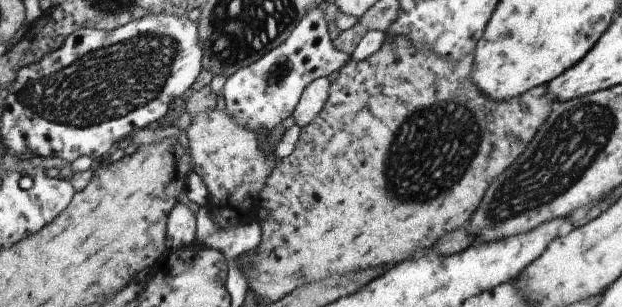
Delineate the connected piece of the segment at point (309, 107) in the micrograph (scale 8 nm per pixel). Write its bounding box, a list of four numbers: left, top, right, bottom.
[292,77,330,128]

